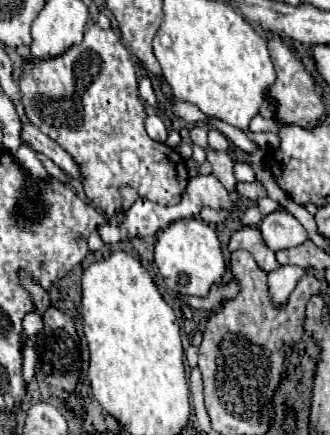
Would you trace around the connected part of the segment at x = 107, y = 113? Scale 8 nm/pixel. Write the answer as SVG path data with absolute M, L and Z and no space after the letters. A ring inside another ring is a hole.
M94 24L84 32L82 44L72 46L68 52L64 52L64 56L44 62L24 62L24 74L18 82L28 118L32 124L36 124L36 128L40 128L40 132L50 136L74 158L74 162L80 166L86 196L108 218L122 216L122 186L130 186L138 192L140 198L162 206L174 206L180 202L182 192L188 184L186 160L176 150L148 136L144 128L146 106L138 94L138 80L134 74L132 58L112 28L102 30L98 24Z

